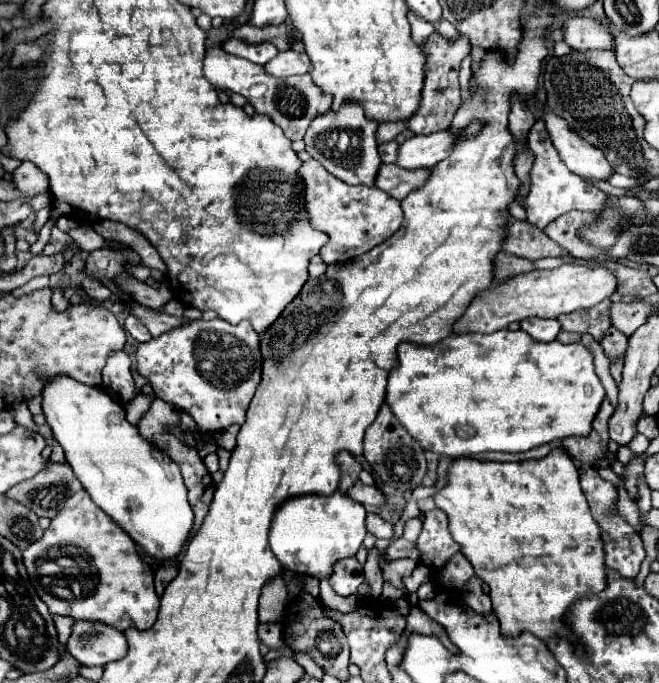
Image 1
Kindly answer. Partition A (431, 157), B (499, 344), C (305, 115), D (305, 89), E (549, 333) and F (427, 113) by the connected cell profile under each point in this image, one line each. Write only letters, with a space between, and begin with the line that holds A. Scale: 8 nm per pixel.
A
B
C D
E
F

